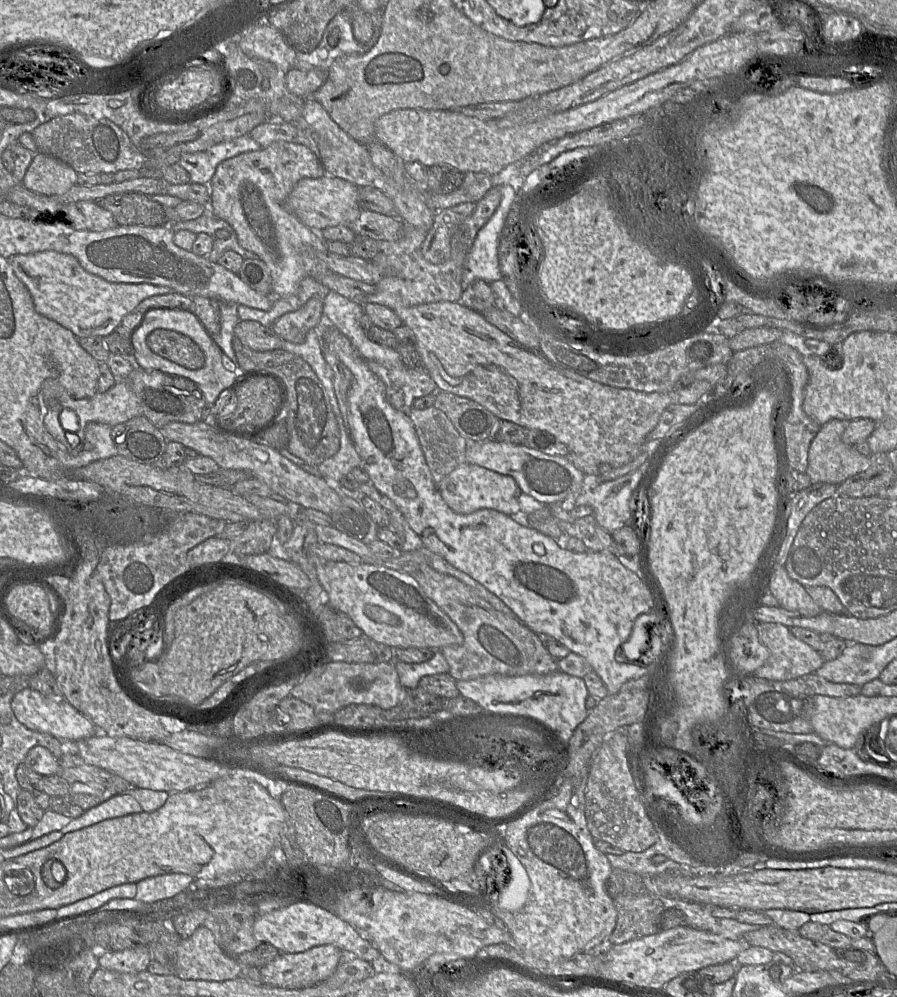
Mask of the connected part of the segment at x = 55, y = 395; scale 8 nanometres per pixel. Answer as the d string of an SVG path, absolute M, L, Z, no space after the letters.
M46 379L41 385L43 401L47 407L44 417L44 426L52 437L64 445L64 438L69 438L69 448L66 450L71 455L78 455L83 450L84 430L89 422L108 424L111 427L126 422L129 419L141 415L140 402L125 381L117 383L104 393L97 392L91 398L73 398L59 383L53 379Z

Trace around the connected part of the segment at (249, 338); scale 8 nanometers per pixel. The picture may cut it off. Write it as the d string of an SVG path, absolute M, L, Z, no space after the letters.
M240 320L234 328L234 336L250 349L262 352L279 350L284 342L271 327L252 320Z

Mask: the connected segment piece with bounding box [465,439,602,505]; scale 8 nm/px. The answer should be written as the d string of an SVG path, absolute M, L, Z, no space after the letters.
M493 439L467 440L466 462L512 477L522 493L535 500L551 505L573 498L585 489L591 489L602 483L598 475L584 475L565 456L551 456L522 444L498 442Z

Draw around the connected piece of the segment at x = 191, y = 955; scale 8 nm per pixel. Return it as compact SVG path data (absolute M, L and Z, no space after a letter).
M202 925L188 938L179 939L175 974L182 979L226 981L243 975L243 967L236 957L222 949L213 933Z

